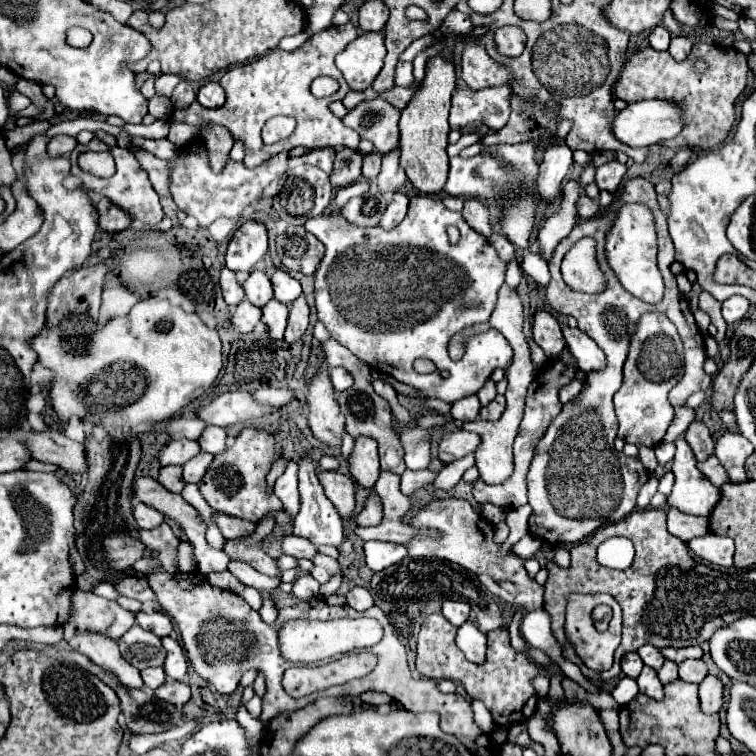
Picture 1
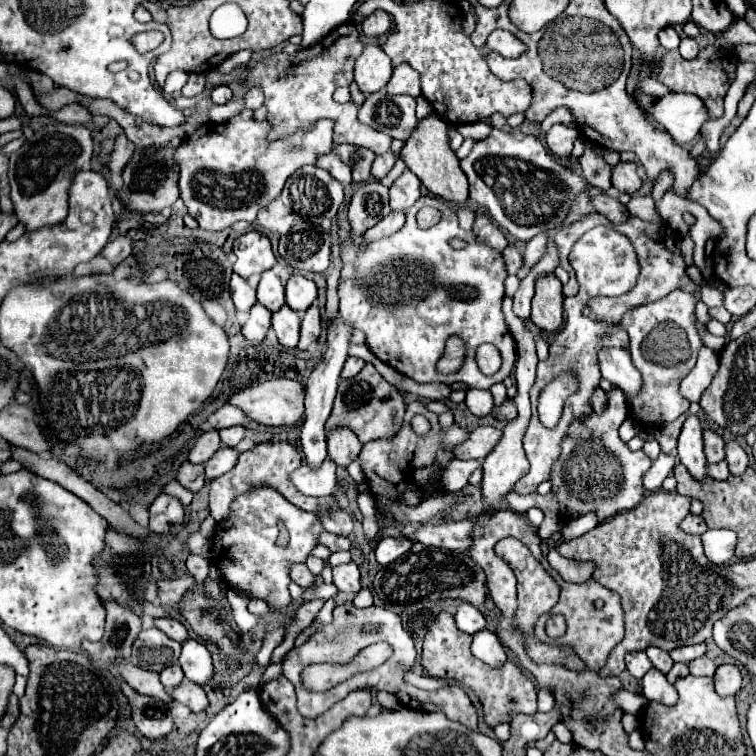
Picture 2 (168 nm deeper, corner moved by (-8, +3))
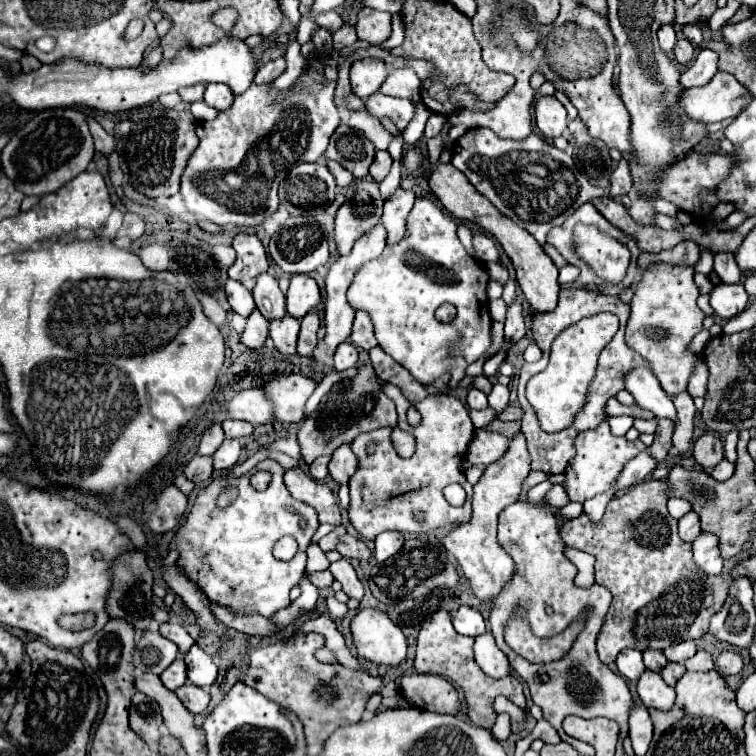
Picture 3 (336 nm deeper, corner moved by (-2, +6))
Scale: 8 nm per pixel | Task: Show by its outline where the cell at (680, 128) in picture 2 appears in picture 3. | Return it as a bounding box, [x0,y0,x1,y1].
[680,72,752,124]

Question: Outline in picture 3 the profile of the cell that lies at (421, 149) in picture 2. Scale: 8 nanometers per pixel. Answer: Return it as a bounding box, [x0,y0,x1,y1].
[426,162,560,314]

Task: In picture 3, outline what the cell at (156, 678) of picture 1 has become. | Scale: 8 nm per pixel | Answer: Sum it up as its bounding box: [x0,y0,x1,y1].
[160,656,186,690]

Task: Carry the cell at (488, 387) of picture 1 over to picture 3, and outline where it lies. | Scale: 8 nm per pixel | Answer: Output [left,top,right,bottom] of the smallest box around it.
[488,382,508,414]

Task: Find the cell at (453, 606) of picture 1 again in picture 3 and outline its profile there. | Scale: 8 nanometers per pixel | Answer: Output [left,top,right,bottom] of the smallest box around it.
[454,606,486,636]

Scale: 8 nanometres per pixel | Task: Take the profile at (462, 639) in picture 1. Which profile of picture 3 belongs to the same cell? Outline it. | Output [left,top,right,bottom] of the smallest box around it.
[474,632,510,678]

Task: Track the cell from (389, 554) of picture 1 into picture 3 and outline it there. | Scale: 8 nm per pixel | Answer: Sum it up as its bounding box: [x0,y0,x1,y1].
[374,532,404,562]

